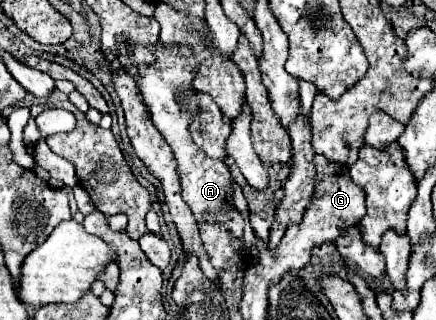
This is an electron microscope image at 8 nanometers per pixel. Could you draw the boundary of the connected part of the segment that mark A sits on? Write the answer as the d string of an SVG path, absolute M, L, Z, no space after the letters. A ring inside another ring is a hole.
M160 42L156 44L154 54L156 54L156 64L140 66L140 92L150 108L150 118L178 160L182 196L188 202L188 206L192 208L196 222L206 224L206 220L218 220L218 212L222 212L226 208L234 208L230 170L222 160L208 158L192 142L192 136L188 132L188 122L192 116L188 112L184 112L176 102L178 92L192 88L190 82L192 82L192 72L194 72L196 60L190 56L188 48L182 48L182 50L180 48L162 48Z

